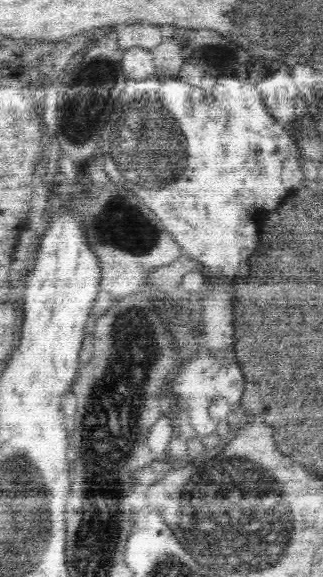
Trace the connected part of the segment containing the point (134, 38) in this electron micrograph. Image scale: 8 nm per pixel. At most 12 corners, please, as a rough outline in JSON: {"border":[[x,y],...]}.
{"border":[[155,24],[116,26],[124,51],[151,51],[164,40]]}

